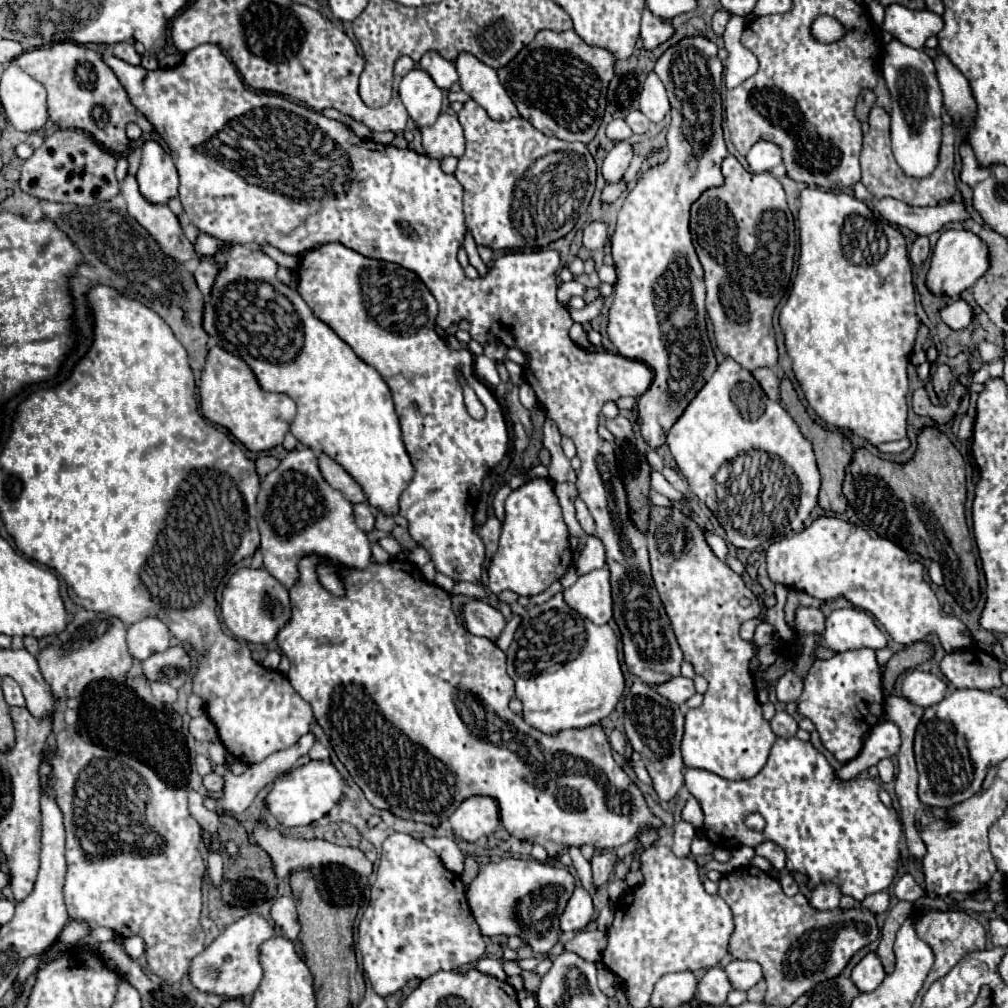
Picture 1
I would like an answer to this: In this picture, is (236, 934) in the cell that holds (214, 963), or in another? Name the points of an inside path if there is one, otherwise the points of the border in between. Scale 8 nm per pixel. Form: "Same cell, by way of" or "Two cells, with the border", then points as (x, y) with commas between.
Same cell, by way of (220, 950)

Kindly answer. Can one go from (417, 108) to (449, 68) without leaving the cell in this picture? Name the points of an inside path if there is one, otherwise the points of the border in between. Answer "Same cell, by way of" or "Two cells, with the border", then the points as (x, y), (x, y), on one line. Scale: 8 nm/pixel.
Two cells, with the border (418, 65), (431, 76), (433, 83), (444, 91)

